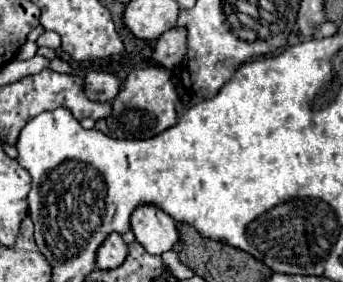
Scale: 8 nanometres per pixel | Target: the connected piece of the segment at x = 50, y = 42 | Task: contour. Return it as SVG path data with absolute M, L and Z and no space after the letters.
M45 31L45 33L41 33L41 35L39 35L37 45L39 45L39 47L59 49L59 47L61 47L61 39L59 39L59 35L57 35L55 31Z

